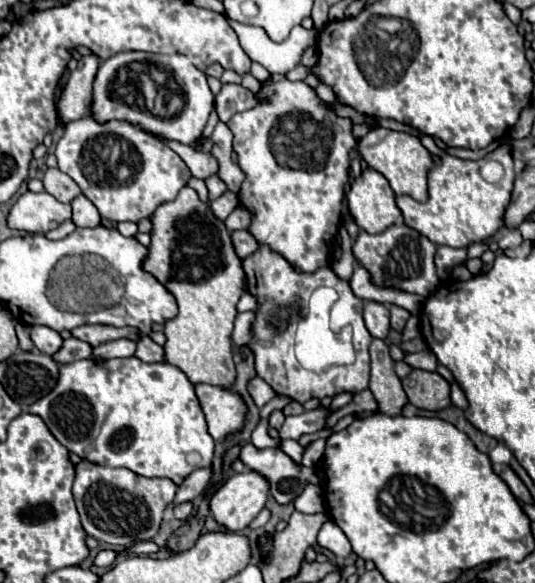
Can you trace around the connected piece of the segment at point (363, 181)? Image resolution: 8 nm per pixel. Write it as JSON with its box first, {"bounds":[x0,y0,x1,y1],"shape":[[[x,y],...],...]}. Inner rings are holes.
{"bounds":[348,168,400,234],"shape":[[[366,168],[354,180],[348,194],[348,204],[354,222],[370,234],[384,232],[400,218],[400,210],[396,206],[388,180],[370,168]]]}

